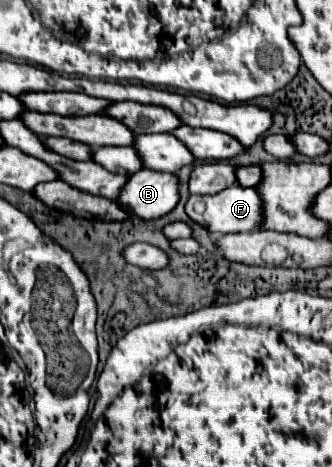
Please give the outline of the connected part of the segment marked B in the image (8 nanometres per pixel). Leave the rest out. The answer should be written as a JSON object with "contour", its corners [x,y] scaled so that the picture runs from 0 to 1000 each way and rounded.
{"contour":[[[416,366],[392,375],[373,418],[355,426],[398,460],[476,469],[506,460],[542,430],[542,383],[524,370]]]}

